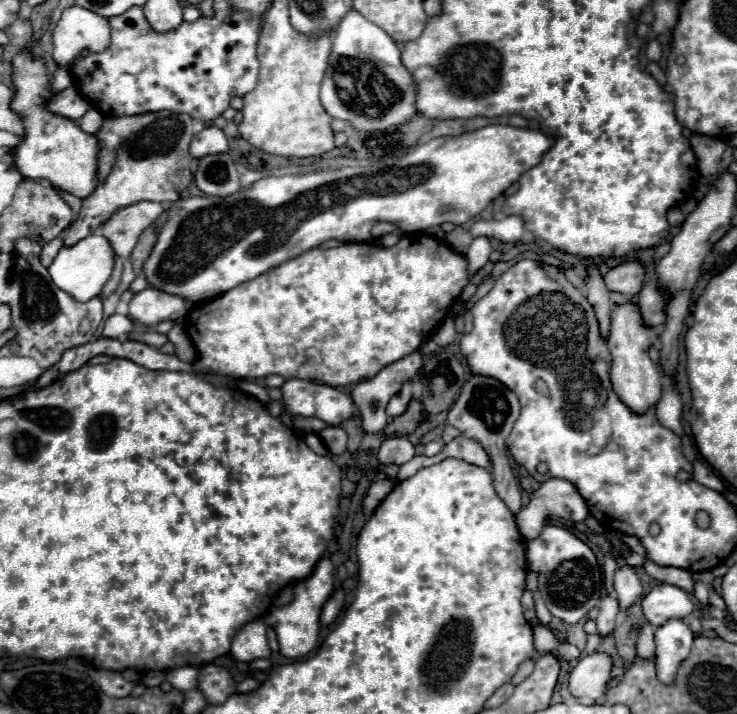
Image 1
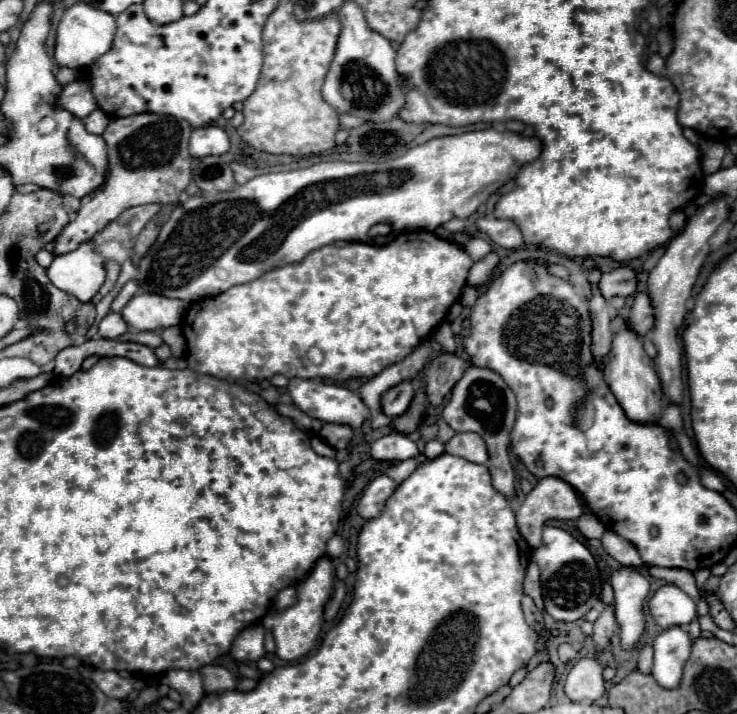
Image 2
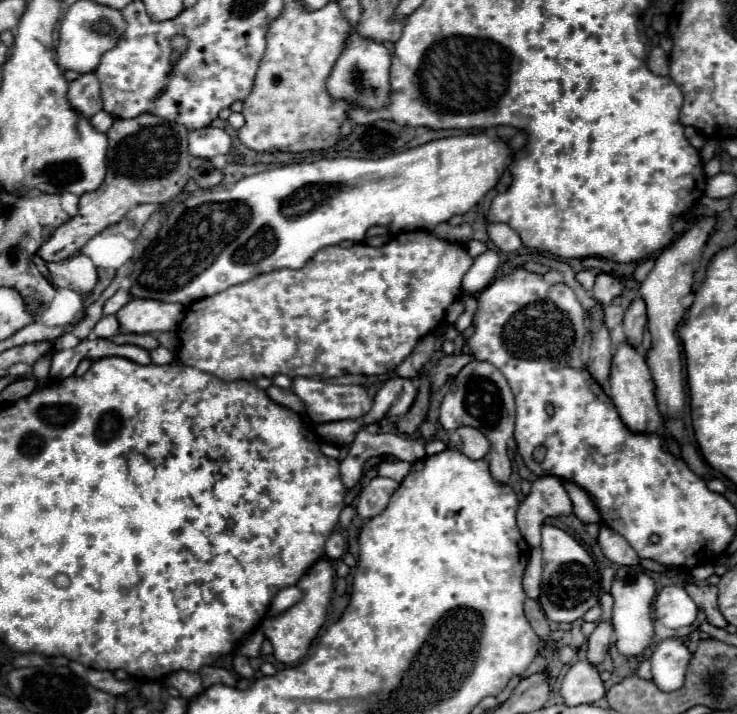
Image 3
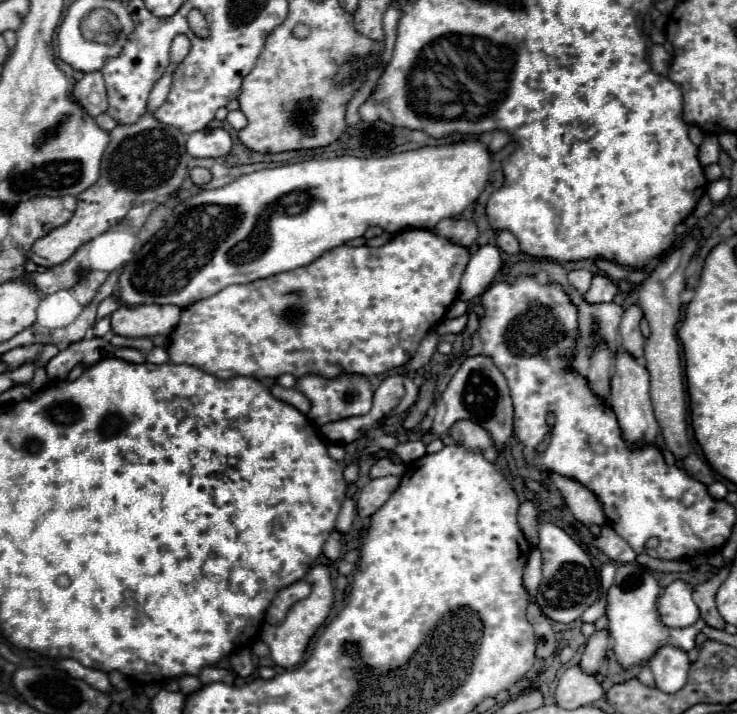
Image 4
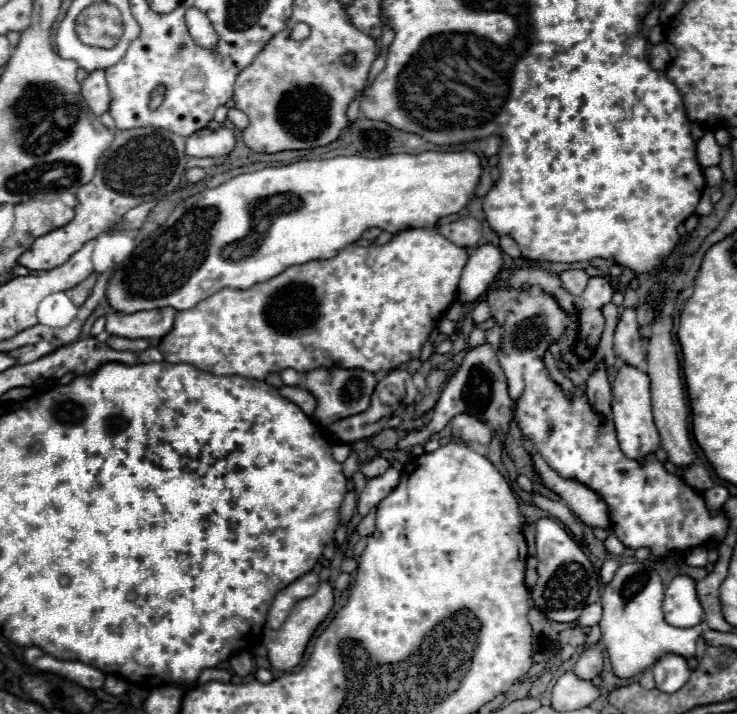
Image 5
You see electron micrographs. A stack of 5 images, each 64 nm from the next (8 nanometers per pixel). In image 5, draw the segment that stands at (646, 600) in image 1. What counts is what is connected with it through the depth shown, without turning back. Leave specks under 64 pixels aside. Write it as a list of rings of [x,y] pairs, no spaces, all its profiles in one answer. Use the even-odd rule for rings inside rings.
[[[676,576],[664,592],[664,618],[670,626],[696,626],[704,612],[696,598],[696,584],[688,576]]]

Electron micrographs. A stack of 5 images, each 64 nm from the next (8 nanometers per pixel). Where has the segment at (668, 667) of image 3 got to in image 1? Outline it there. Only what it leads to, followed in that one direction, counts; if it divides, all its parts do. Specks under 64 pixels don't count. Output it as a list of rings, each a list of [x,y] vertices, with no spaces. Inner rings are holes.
[[[668,620],[656,630],[656,670],[664,684],[674,680],[674,674],[684,658],[688,658],[694,642],[694,632],[686,620]]]

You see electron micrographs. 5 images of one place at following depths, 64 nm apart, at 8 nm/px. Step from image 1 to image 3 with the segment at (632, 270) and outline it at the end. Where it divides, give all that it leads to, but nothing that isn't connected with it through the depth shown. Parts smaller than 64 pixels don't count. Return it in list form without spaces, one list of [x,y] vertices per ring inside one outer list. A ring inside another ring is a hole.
[[[602,272],[602,274],[598,274],[596,284],[594,284],[594,298],[596,298],[598,302],[610,304],[612,298],[620,296],[624,290],[626,290],[626,284],[624,284],[624,280],[622,280],[620,276]]]

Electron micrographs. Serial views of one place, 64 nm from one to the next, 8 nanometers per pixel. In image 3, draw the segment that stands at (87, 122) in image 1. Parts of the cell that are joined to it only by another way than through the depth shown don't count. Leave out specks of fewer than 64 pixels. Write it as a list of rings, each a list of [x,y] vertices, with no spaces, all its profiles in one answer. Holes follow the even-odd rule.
[[[100,110],[100,112],[96,112],[96,114],[90,118],[90,122],[92,122],[92,126],[94,126],[96,130],[100,130],[100,132],[106,132],[106,130],[112,126],[114,118],[112,118],[108,112]]]

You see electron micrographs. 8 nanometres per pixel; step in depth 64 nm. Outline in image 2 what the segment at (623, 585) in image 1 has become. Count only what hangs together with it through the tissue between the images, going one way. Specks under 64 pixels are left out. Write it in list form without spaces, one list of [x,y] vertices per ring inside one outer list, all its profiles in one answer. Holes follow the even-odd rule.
[[[620,568],[612,572],[612,588],[614,588],[614,612],[620,622],[620,638],[624,648],[634,648],[644,632],[644,602],[650,590],[648,580],[641,573],[636,572],[634,568]]]

